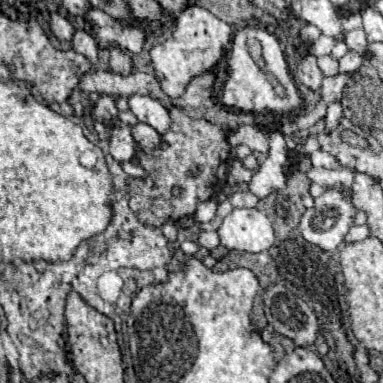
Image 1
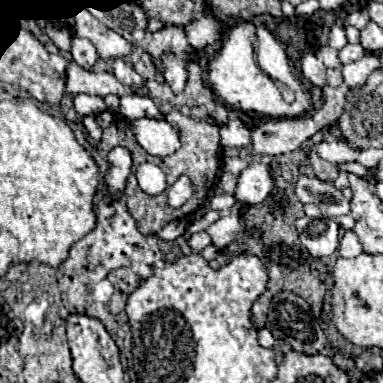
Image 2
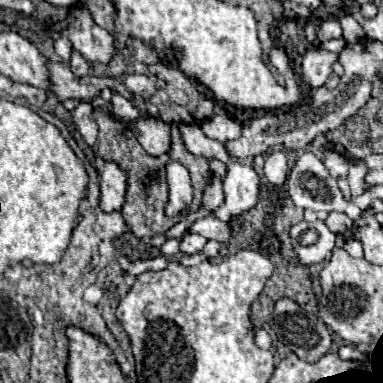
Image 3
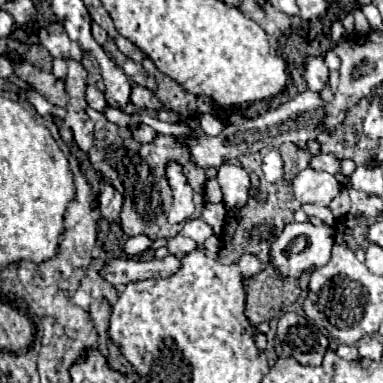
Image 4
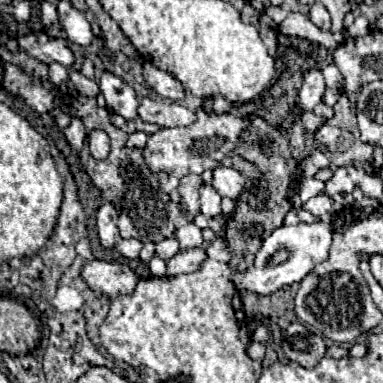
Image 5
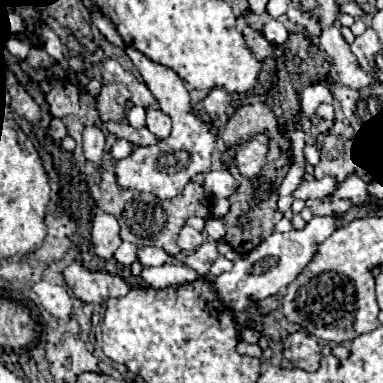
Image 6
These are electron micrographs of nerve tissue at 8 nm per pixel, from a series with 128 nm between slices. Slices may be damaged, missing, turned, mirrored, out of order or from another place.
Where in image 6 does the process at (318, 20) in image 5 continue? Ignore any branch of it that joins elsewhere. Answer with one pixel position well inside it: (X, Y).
(352, 76)

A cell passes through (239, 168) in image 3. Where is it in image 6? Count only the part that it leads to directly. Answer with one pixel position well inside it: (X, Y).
(218, 183)

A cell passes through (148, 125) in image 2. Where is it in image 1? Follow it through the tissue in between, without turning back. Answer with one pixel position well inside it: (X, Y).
(146, 135)

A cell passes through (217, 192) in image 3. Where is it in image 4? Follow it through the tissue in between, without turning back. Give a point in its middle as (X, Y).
(214, 215)

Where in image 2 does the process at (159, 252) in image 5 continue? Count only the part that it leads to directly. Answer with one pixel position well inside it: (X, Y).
(200, 241)

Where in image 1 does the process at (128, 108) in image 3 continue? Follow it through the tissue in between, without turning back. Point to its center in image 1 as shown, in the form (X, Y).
(147, 110)

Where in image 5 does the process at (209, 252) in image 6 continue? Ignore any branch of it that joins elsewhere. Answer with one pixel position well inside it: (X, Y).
(190, 261)

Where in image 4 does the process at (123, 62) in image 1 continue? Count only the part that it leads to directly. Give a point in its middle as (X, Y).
(142, 98)

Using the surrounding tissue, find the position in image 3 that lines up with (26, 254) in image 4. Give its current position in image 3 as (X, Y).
(26, 254)

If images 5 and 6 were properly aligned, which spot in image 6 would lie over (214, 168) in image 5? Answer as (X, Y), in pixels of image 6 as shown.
(214, 168)

